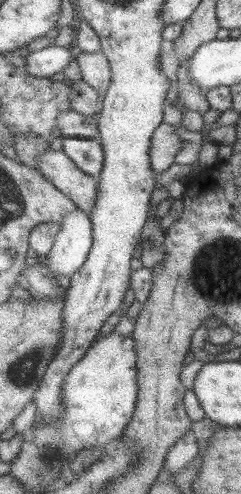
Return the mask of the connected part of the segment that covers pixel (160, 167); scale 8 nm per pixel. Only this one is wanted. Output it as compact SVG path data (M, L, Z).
M162 123L154 131L151 146L149 148L149 158L151 168L159 173L165 172L174 163L174 157L179 152L183 141L171 124Z

